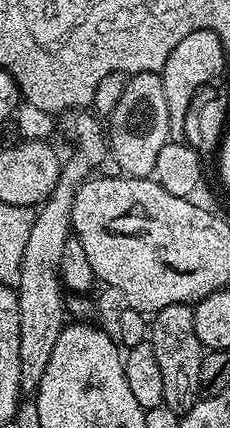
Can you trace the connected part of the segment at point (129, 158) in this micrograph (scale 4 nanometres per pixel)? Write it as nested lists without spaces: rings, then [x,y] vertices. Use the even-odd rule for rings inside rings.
[[[136,73],[130,77],[128,87],[116,111],[108,118],[110,139],[108,149],[113,164],[128,177],[150,177],[156,167],[156,158],[160,150],[170,139],[170,116],[168,115],[168,95],[164,95],[164,83],[161,73]]]

